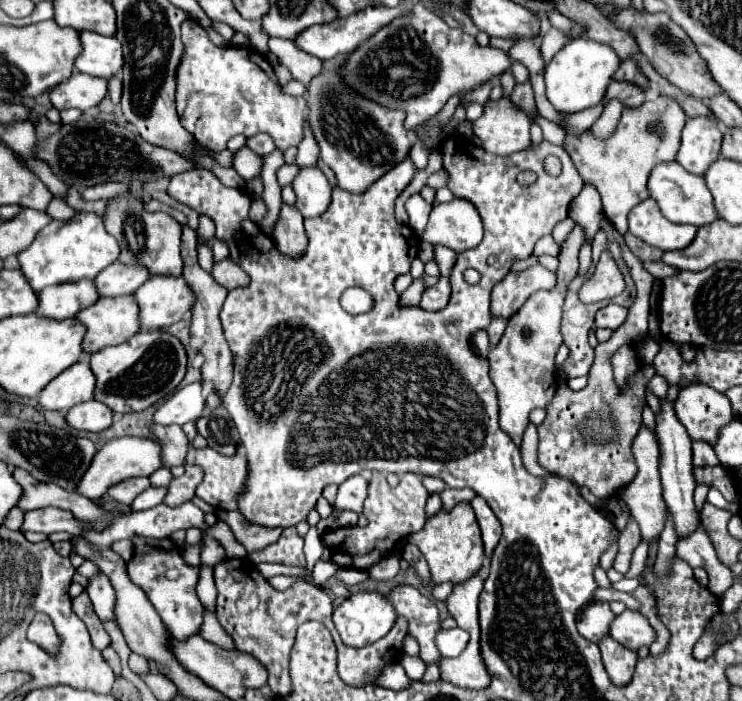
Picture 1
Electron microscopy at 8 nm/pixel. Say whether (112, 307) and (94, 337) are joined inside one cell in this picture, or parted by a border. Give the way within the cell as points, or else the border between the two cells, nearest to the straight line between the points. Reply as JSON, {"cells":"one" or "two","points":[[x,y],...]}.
{"cells":"one","points":[[105,322]]}

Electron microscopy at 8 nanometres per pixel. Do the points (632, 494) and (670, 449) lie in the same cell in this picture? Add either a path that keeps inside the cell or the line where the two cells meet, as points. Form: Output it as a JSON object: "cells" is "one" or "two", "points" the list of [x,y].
{"cells":"two","points":[[656,435],[658,445],[660,448],[660,485],[662,487],[662,495],[666,507]]}

